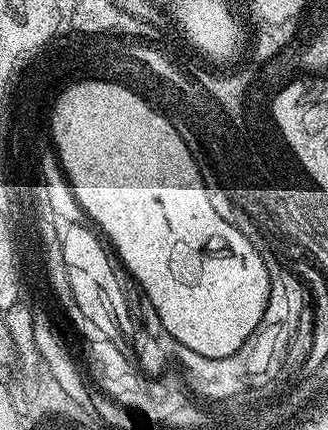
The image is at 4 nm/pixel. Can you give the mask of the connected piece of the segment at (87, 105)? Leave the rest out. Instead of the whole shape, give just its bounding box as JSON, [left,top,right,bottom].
[54,85,270,358]

